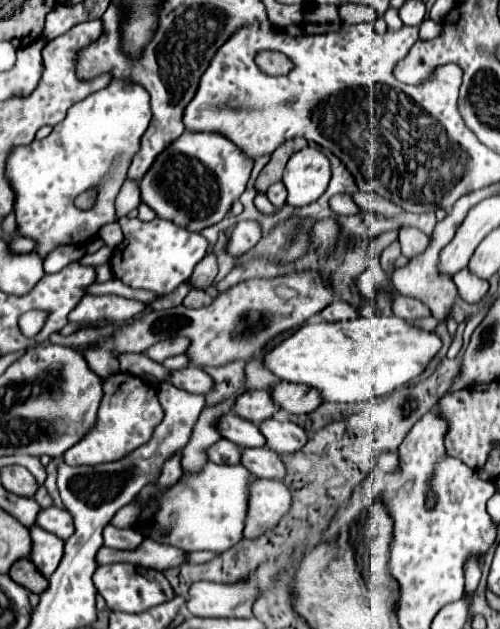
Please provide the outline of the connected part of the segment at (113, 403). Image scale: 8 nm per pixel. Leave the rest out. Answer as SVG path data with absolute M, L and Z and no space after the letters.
M115 373L103 383L103 405L99 407L99 421L79 445L73 445L63 459L67 465L99 465L109 461L119 461L127 453L145 445L155 427L163 421L163 409L157 401L155 389L151 389L143 379L129 373Z

